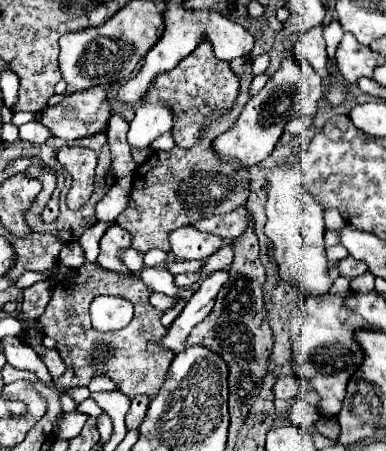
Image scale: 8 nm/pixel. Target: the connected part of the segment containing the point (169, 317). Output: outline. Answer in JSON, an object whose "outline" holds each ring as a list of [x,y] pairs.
{"outline":[[[178,298],[172,308],[164,310],[164,312],[162,312],[162,324],[164,324],[164,326],[170,326],[172,320],[178,316],[178,312],[184,308],[184,304],[186,304],[186,300],[184,300],[184,298]]]}

